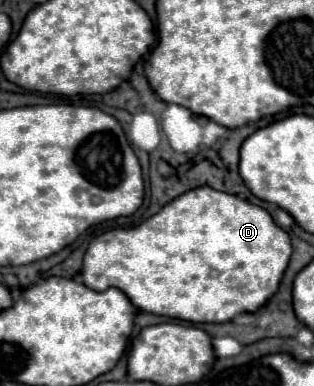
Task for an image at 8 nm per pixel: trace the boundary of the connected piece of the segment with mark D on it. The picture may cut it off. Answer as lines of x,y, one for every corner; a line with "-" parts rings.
198,187
176,197
134,229
114,229
96,237
84,255
82,281
94,291
110,287
124,291
140,311
190,323
226,323
240,313
258,311
278,291
290,255
288,233
272,221
266,209
212,187

